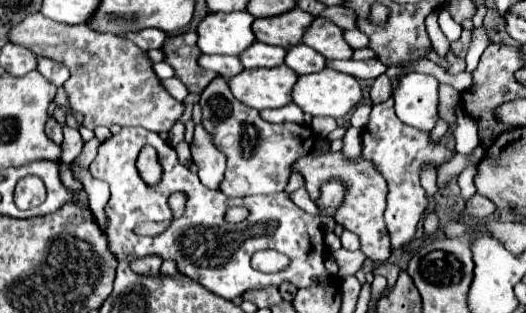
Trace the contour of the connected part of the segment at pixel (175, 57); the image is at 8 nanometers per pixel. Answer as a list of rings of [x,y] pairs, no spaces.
[[[196,32],[166,38],[162,52],[166,56],[164,60],[174,68],[176,78],[184,82],[190,94],[202,94],[204,86],[208,86],[218,76],[216,72],[200,70],[200,66],[196,66],[196,58],[200,56],[200,48],[196,46]]]

